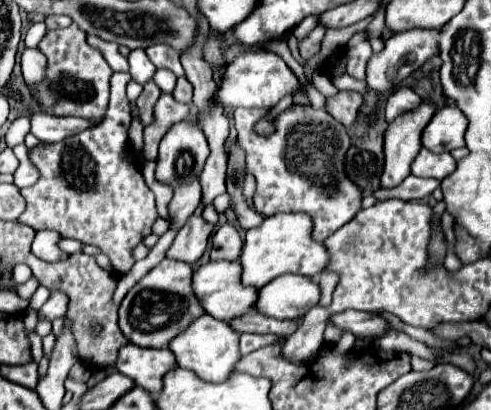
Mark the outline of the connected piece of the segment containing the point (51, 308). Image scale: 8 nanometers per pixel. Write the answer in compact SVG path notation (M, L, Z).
M50 291L50 297L42 305L42 309L38 311L38 317L44 317L44 319L52 321L56 317L64 317L66 309L68 309L68 297L60 291Z

